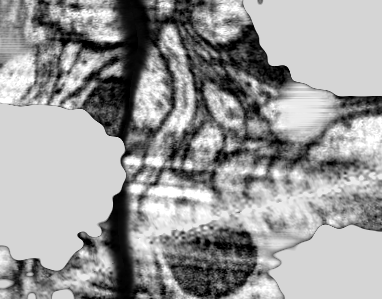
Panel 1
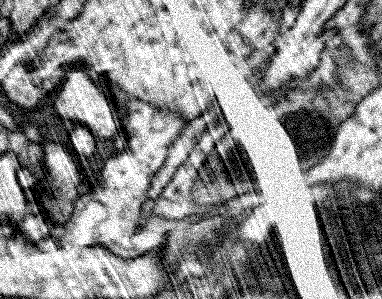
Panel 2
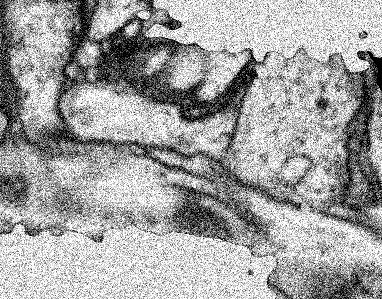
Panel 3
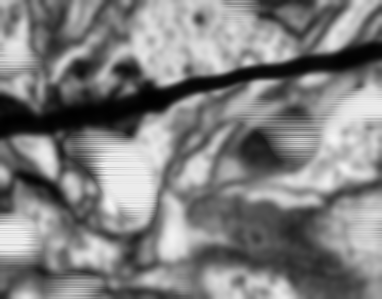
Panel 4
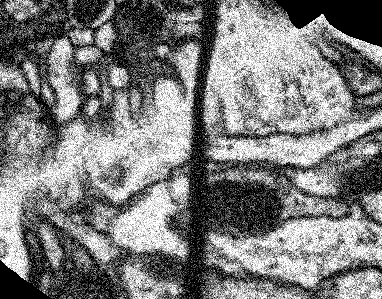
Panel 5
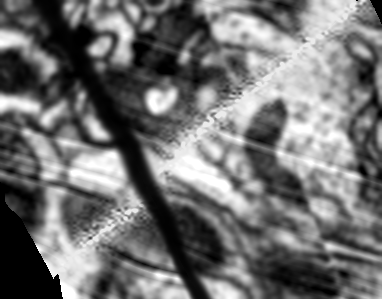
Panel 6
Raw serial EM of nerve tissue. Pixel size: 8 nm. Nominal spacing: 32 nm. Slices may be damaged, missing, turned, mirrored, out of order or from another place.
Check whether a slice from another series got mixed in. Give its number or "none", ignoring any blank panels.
1

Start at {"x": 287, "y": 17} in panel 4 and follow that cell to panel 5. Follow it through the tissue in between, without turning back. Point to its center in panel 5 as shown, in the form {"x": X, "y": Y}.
{"x": 362, "y": 81}

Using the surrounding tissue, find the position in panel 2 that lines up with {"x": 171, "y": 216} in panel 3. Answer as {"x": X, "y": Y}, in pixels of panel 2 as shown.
{"x": 222, "y": 187}

